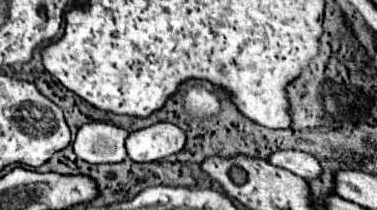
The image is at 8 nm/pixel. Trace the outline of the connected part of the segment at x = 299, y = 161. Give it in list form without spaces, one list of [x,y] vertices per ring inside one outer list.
[[[282,150],[270,156],[270,164],[284,168],[288,172],[294,172],[296,176],[304,178],[304,180],[312,180],[318,178],[322,174],[322,166],[320,162],[306,152],[298,152],[298,150]]]

